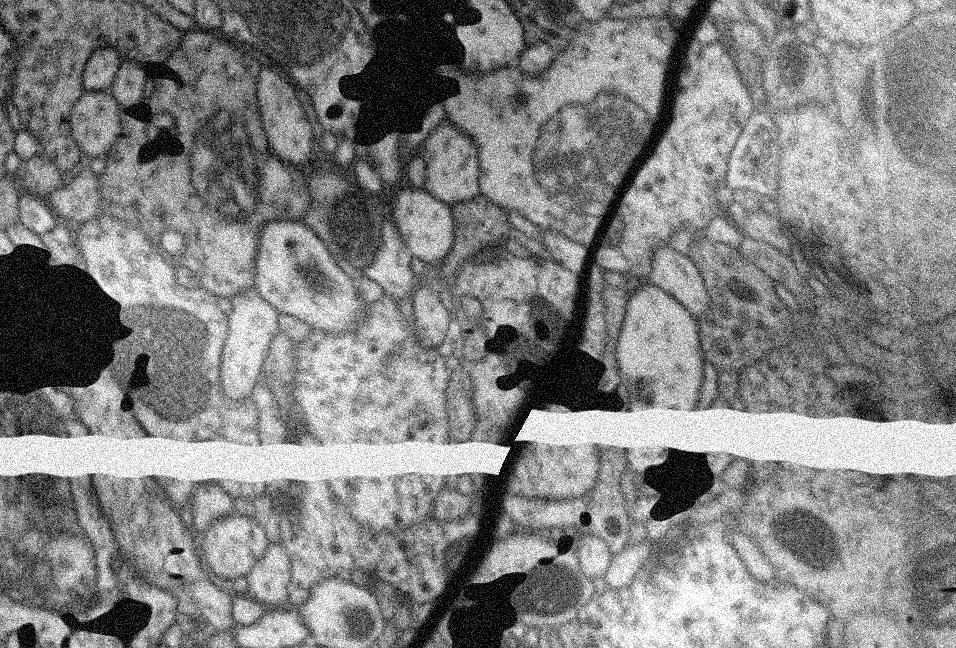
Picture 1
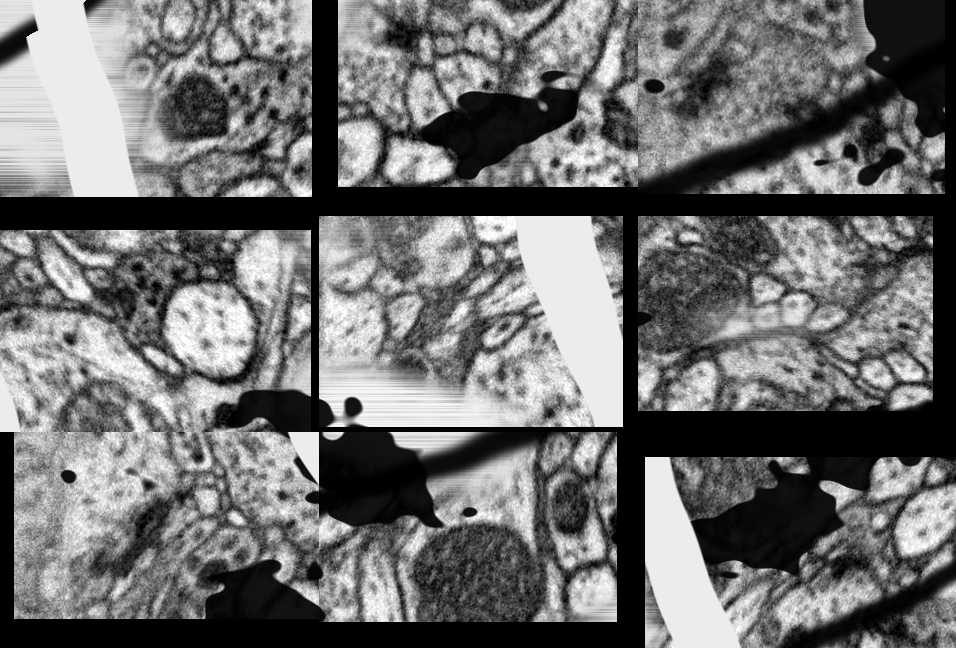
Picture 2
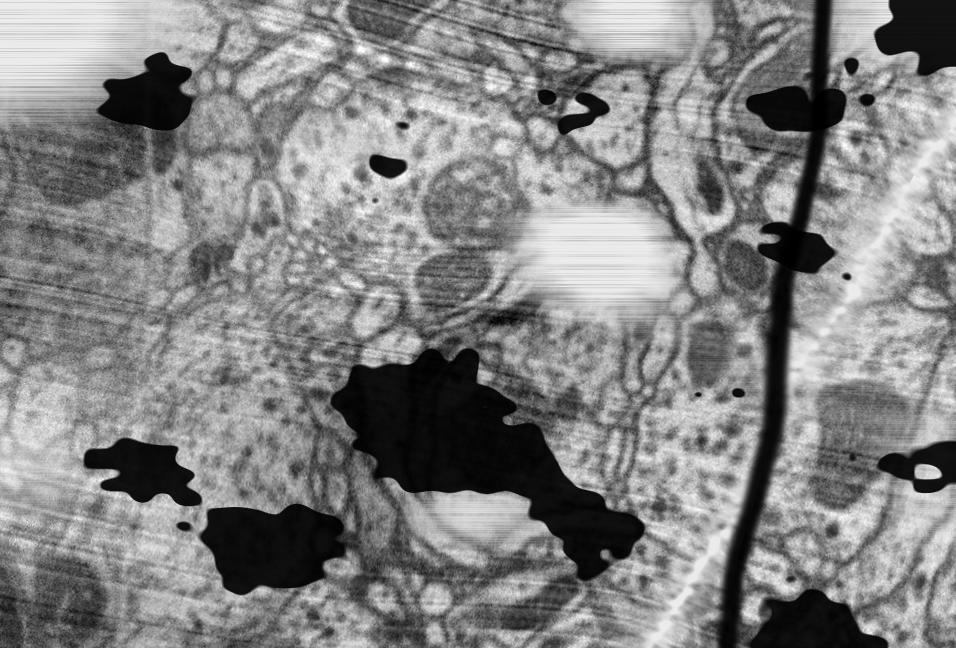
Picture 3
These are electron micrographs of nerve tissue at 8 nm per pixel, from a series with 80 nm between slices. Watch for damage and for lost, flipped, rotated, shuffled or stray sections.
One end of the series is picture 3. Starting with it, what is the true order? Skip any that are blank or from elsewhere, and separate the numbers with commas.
3, 1, 2

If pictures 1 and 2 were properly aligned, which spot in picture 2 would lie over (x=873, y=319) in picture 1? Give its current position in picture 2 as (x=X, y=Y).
(x=87, y=604)

